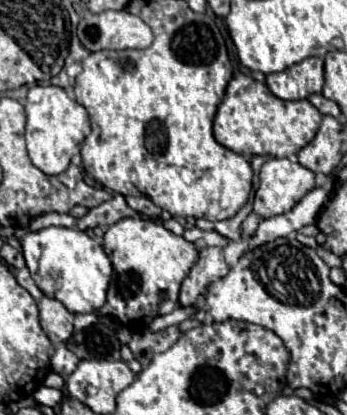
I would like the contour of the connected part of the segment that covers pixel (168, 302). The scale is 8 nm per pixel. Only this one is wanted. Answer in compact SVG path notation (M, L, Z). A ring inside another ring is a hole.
M123 218L105 232L103 248L111 258L113 274L107 302L99 308L99 314L113 316L121 324L137 326L143 320L171 314L179 306L181 282L197 260L195 244L171 234L161 224L141 218Z

